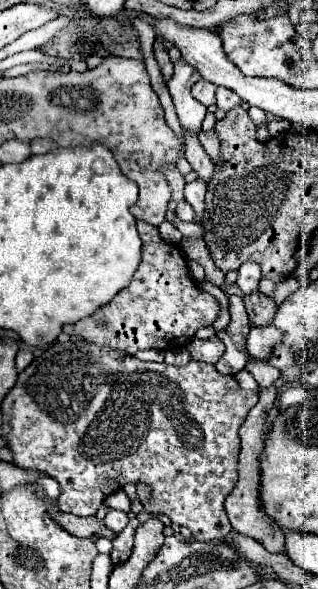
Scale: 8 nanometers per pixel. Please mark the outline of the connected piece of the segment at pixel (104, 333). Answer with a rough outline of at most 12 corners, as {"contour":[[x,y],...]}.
{"contour":[[139,220],[131,284],[65,334],[121,354],[171,350],[221,306],[181,248]]}

